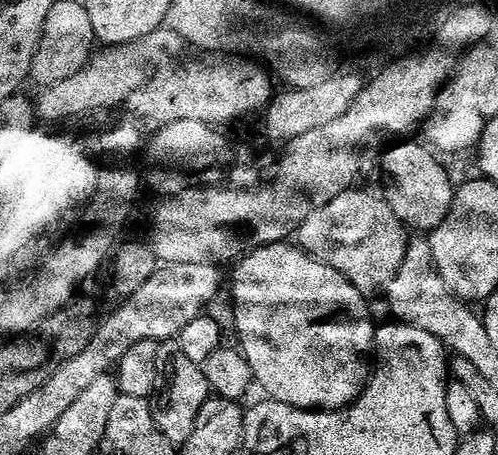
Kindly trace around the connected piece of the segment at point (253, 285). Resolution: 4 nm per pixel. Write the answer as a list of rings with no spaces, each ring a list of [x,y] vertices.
[[[290,242],[276,244],[264,244],[261,248],[252,248],[237,261],[234,270],[234,281],[229,281],[228,296],[234,306],[234,332],[238,336],[242,357],[246,359],[250,367],[250,375],[255,385],[263,388],[265,395],[271,400],[279,400],[293,408],[309,408],[311,410],[333,410],[345,408],[362,392],[362,387],[369,381],[372,371],[372,353],[374,350],[374,329],[376,327],[370,319],[370,310],[367,297],[344,274],[332,270],[324,262],[320,262],[315,256],[308,256],[301,248]]]

